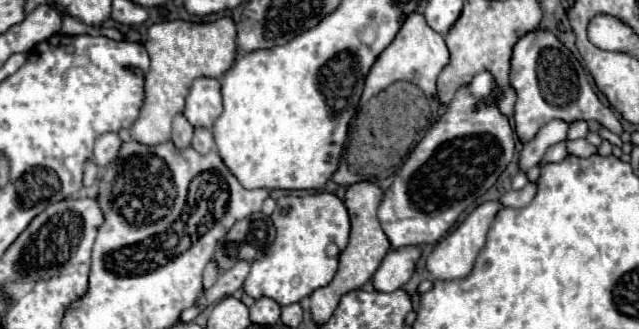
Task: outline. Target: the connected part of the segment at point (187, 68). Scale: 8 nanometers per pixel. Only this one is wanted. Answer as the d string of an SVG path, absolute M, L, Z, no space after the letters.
M221 17L211 23L191 21L161 21L153 23L147 31L145 49L151 57L151 67L145 75L145 103L141 117L131 127L131 137L143 145L161 145L171 139L171 121L183 113L183 103L193 79L213 77L221 79L233 65L237 31L231 17Z

